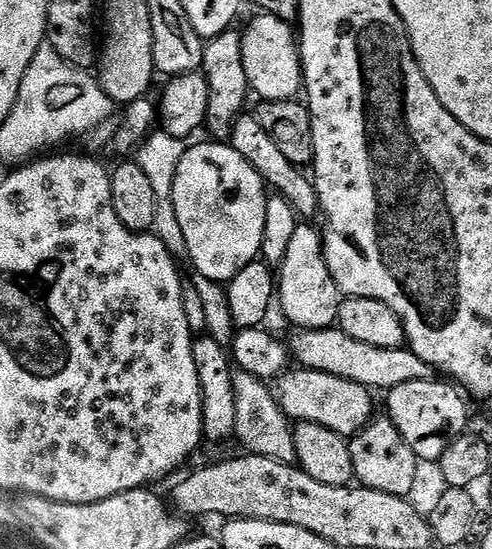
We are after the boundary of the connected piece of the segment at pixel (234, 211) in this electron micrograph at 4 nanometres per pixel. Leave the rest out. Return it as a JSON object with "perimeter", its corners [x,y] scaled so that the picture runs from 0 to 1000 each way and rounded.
{"perimeter":[[[423,259],[425,262],[400,262],[378,268],[372,290],[364,293],[364,310],[356,310],[356,353],[352,366],[356,368],[356,397],[364,397],[364,413],[372,419],[372,434],[380,434],[380,468],[382,479],[394,481],[398,501],[421,506],[423,510],[439,510],[443,514],[463,514],[478,506],[478,499],[486,499],[486,492],[494,492],[494,485],[516,479],[530,466],[530,450],[535,448],[535,434],[539,432],[539,413],[543,412],[543,337],[539,328],[518,310],[518,302],[510,302],[510,295],[502,295],[502,288],[494,288],[494,281],[486,281],[465,259]]]}

